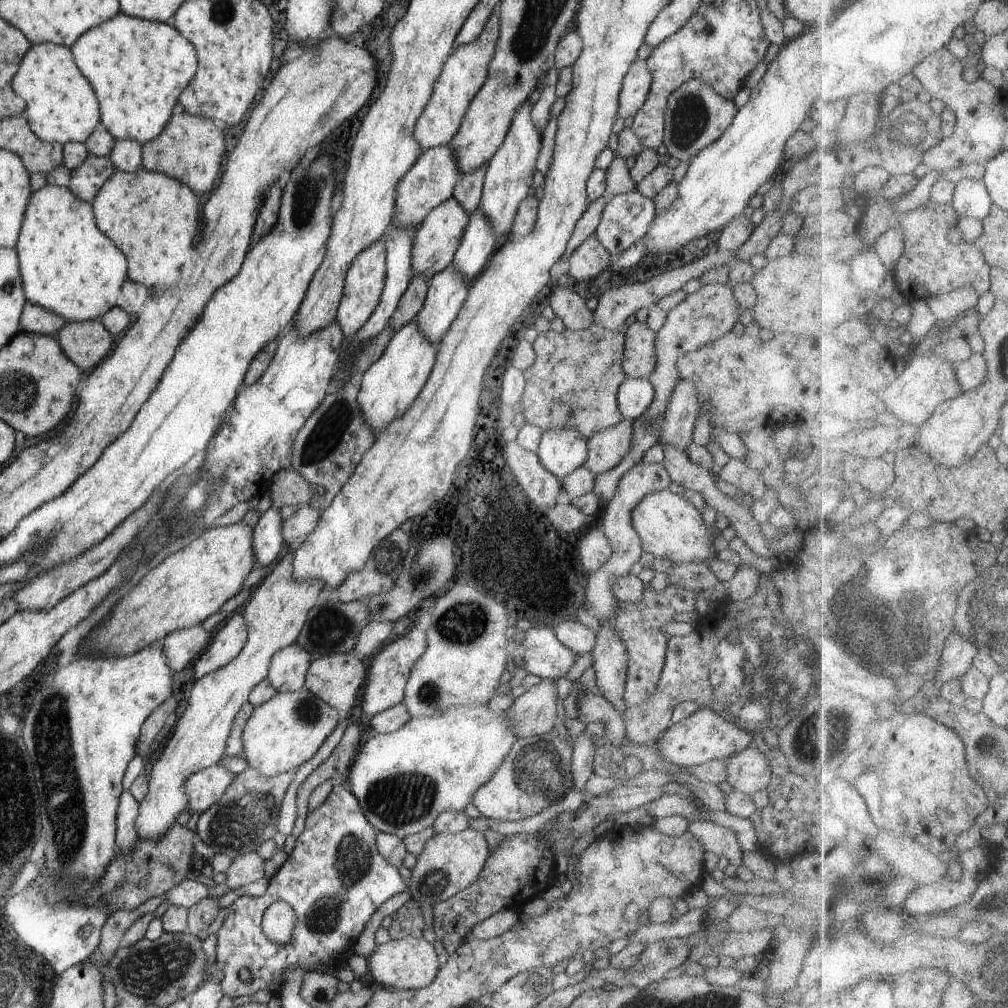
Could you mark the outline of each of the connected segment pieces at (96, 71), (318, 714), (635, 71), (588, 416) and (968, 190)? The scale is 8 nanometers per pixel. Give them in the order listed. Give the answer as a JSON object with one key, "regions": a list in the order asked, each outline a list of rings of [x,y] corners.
{"regions":[[[[120,12],[104,24],[78,37],[71,51],[80,72],[92,85],[99,102],[100,127],[115,139],[130,139],[144,144],[157,137],[170,120],[179,94],[190,84],[197,71],[195,46],[167,22],[147,21]]],[[[302,687],[297,691],[276,693],[270,700],[254,707],[242,731],[242,758],[262,776],[273,777],[288,770],[295,771],[310,760],[324,740],[342,720],[340,711],[315,697]]],[[[635,60],[628,69],[619,94],[620,118],[632,118],[646,100],[651,85],[650,69],[647,60]]],[[[592,323],[582,330],[539,333],[532,343],[536,353],[530,368],[523,371],[525,391],[519,400],[528,425],[544,431],[574,429],[588,440],[593,434],[622,422],[617,390],[627,379],[622,368],[625,336]]],[[[984,178],[962,179],[958,182],[952,203],[961,217],[972,217],[981,221],[990,216],[995,205]]]]}

